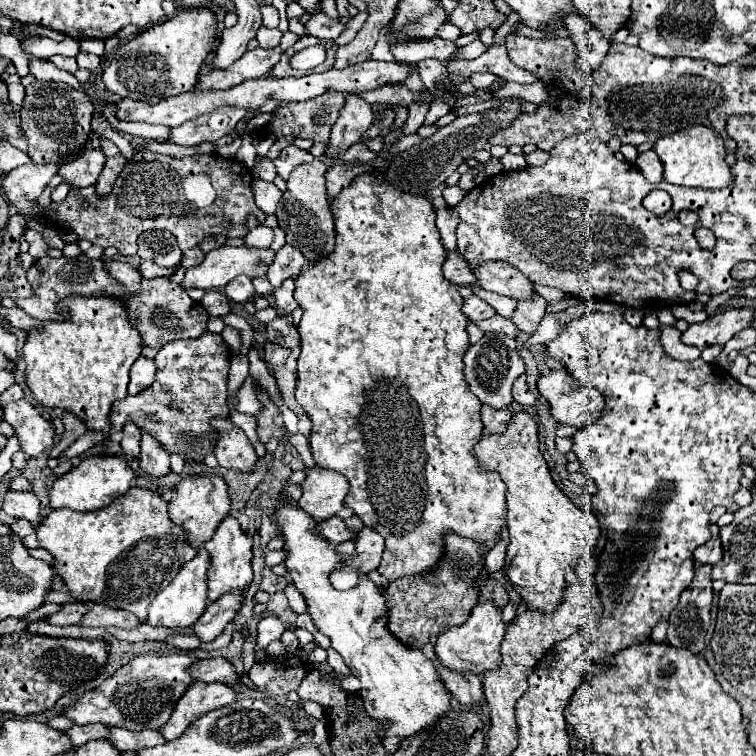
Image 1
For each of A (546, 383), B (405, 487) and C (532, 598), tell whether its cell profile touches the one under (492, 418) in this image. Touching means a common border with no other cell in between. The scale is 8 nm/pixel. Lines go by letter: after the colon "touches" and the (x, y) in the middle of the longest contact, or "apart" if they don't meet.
A: apart
B: touches (481, 419)
C: touches (502, 431)

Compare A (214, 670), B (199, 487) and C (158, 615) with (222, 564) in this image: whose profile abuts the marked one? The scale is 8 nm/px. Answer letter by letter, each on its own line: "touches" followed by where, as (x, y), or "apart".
A: apart
B: touches (214, 529)
C: touches (207, 572)

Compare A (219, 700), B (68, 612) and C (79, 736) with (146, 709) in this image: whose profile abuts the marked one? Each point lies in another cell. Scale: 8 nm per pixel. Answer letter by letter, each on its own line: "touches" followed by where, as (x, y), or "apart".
A: touches (176, 703)
B: apart
C: touches (92, 723)

